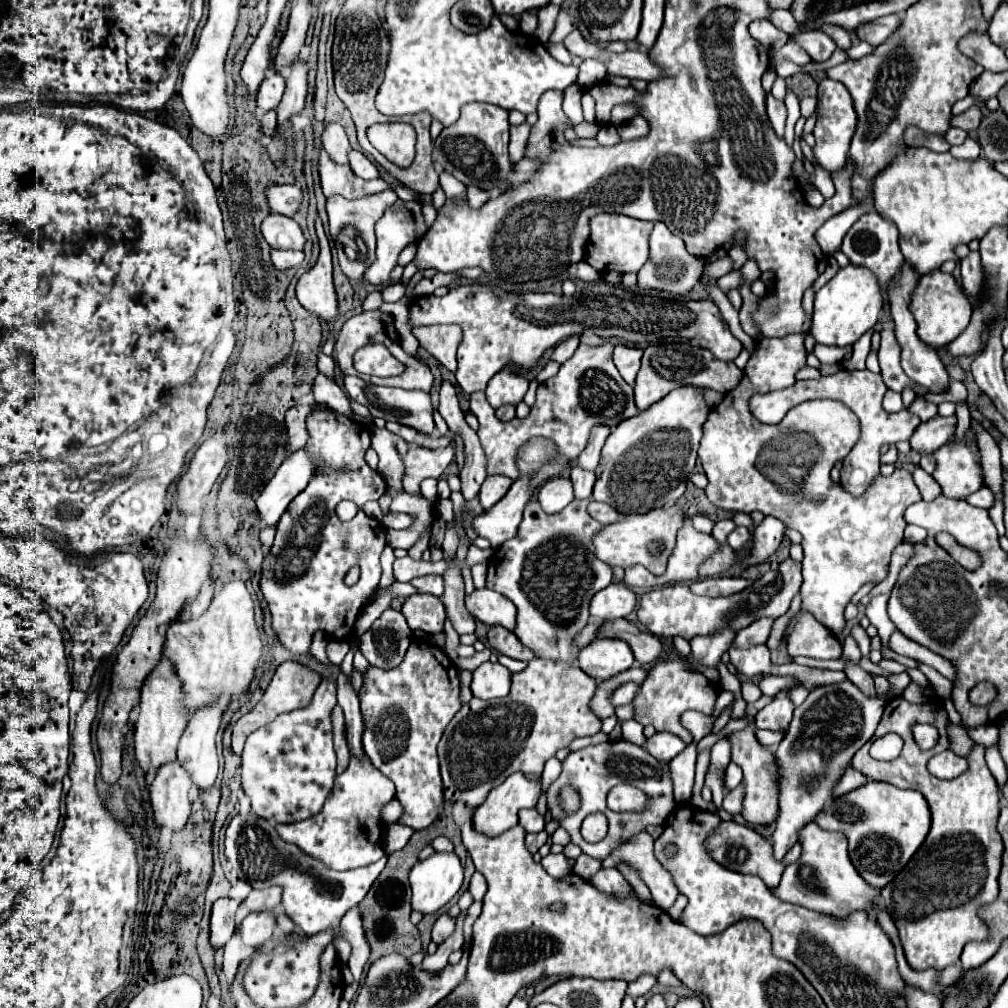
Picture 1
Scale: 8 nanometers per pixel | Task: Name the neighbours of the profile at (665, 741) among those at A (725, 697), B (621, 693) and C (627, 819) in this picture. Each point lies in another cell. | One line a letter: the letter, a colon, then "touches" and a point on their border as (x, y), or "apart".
A: apart
B: apart
C: touches (654, 756)

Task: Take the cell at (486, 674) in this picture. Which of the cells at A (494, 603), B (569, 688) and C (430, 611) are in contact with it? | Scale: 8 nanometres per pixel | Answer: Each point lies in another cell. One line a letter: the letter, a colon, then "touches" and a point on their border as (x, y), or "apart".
A: apart
B: touches (496, 697)
C: apart

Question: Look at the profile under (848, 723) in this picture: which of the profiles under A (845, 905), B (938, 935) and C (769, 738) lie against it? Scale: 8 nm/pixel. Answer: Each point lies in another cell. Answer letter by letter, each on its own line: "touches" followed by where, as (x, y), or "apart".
A: touches (802, 828)
B: touches (872, 736)
C: touches (780, 740)

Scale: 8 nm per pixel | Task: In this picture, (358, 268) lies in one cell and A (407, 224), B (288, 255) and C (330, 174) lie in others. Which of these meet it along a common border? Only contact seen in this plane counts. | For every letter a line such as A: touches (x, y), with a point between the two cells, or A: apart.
A: touches (376, 239)
B: apart
C: touches (359, 197)

